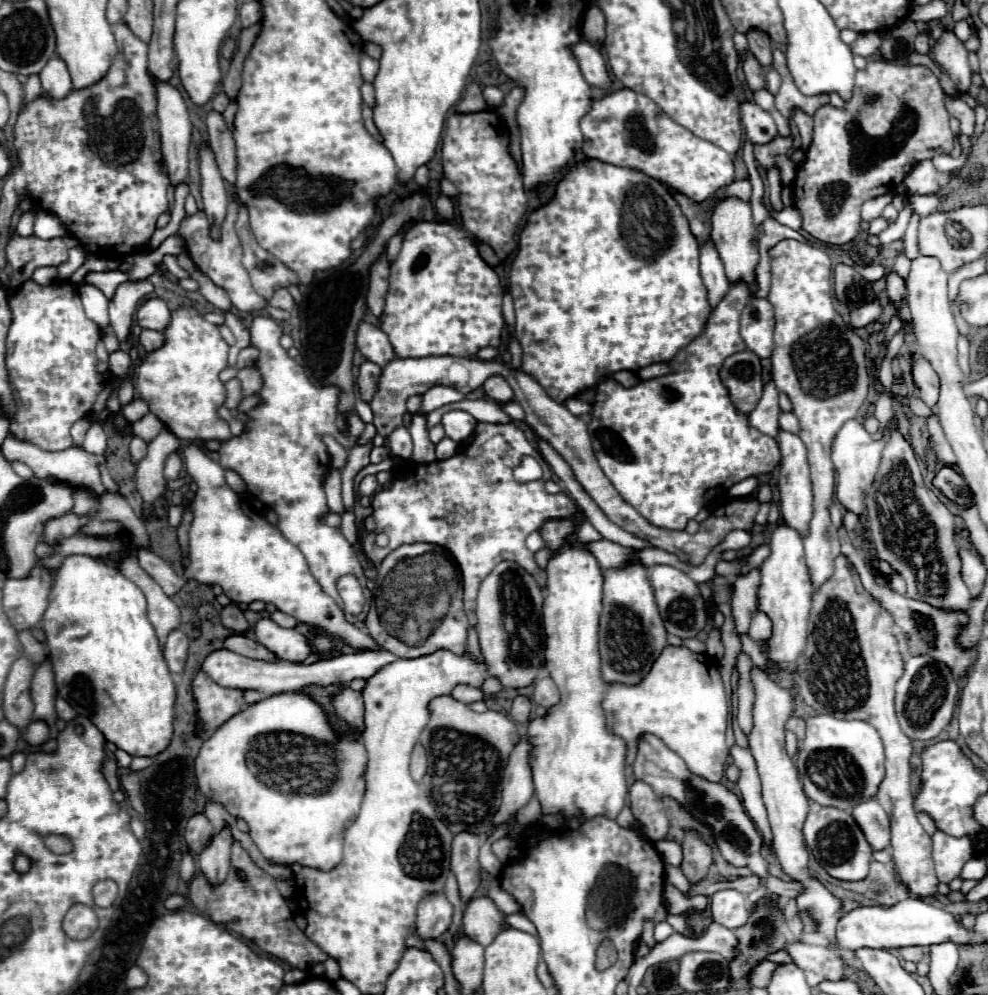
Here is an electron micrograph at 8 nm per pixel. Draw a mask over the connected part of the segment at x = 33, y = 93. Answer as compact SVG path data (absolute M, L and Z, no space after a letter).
M31 75L29 77L29 81L27 81L27 85L25 85L25 99L23 99L23 103L29 103L29 101L33 101L33 99L37 99L39 95L41 95L41 81L39 81L39 75Z

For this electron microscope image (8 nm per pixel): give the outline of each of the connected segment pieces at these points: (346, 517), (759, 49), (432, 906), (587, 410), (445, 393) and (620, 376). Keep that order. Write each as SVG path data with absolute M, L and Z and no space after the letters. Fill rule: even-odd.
M343 513L341 531L343 531L343 535L347 537L349 543L357 541L357 525L355 525L355 515L353 513Z
M751 29L747 33L747 39L749 39L749 49L759 59L759 63L761 65L771 65L773 55L771 55L771 39L769 39L769 35L759 31L759 29Z
M427 893L417 911L417 935L421 939L427 937L441 937L453 917L453 905L447 901L445 893Z
M570 398L564 402L566 408L575 416L588 423L592 418L592 405L577 398Z
M435 385L427 391L421 399L421 409L417 411L419 415L423 413L429 413L431 409L439 409L443 405L449 405L449 403L455 403L455 401L461 401L465 395L459 393L455 387L443 387L443 385ZM427 393L433 393L433 395L427 395ZM435 405L435 407L431 407Z
M617 371L617 373L613 373L613 379L619 381L623 387L632 387L639 383L639 377L631 371Z

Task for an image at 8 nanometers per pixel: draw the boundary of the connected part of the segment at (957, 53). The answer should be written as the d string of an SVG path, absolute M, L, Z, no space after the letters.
M945 29L941 39L933 45L935 63L955 81L961 91L967 91L971 85L971 67L967 61L967 49L963 41L951 29Z

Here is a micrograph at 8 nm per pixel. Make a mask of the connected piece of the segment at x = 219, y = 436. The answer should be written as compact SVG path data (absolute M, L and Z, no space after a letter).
M181 307L171 313L171 323L165 329L167 345L149 353L135 373L135 387L149 409L171 429L173 435L187 441L227 441L231 439L229 425L217 415L217 407L225 401L225 387L219 381L219 371L227 367L229 345L219 329L201 319L195 309Z

